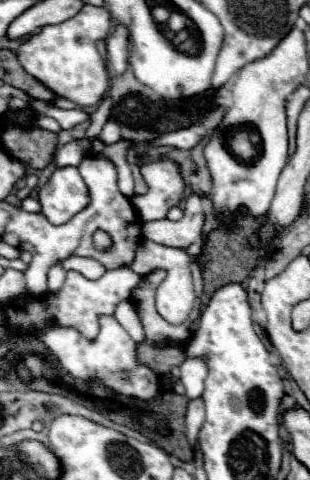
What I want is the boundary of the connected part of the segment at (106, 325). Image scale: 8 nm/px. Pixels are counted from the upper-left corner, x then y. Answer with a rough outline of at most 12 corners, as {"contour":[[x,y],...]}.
{"contour":[[115,317],[93,341],[49,327],[43,341],[77,379],[101,379],[145,401],[159,375]]}

